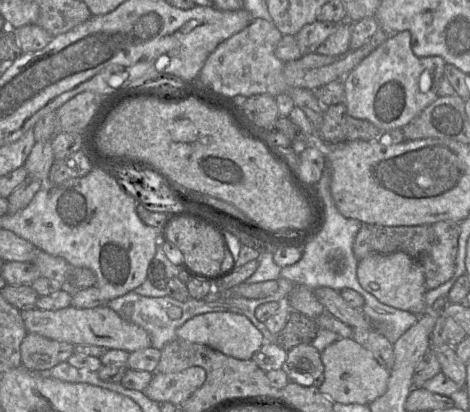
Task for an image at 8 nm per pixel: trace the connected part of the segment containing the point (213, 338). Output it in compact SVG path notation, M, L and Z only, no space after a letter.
M208 312L194 316L177 329L176 335L178 339L206 345L239 360L252 359L254 353L265 344L265 338L260 330L246 316L233 312Z

